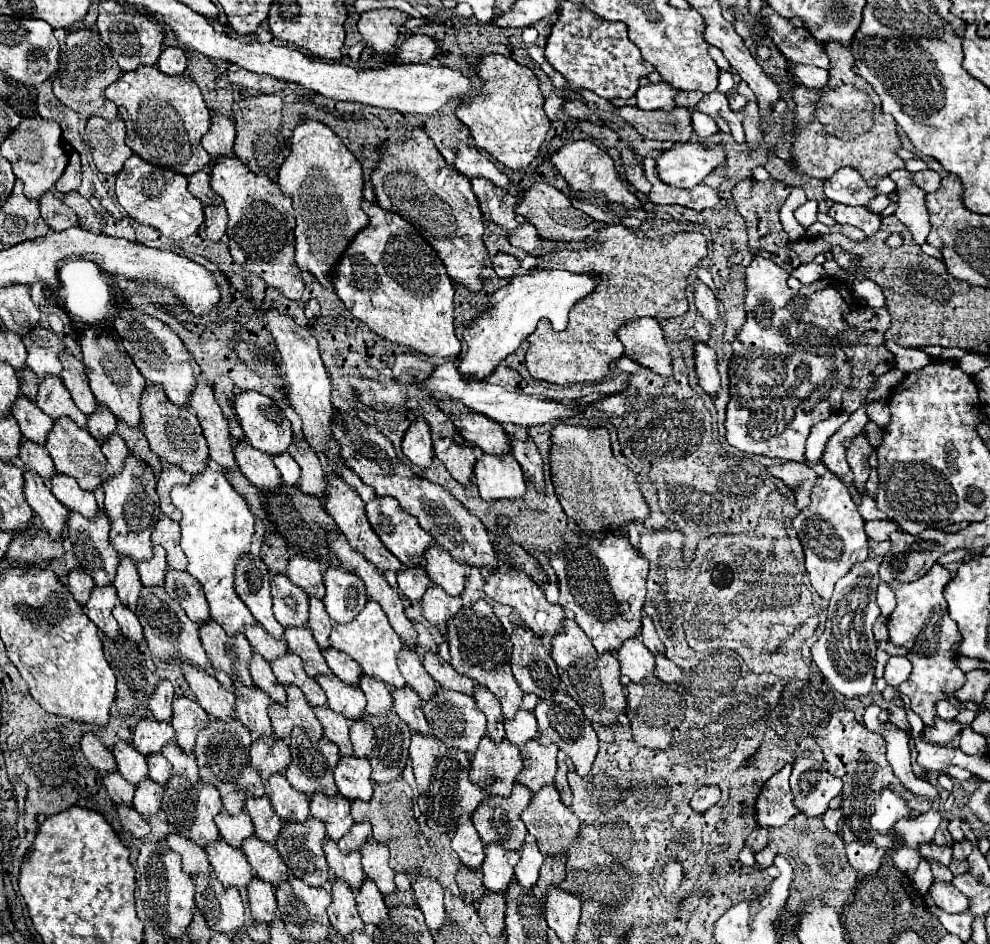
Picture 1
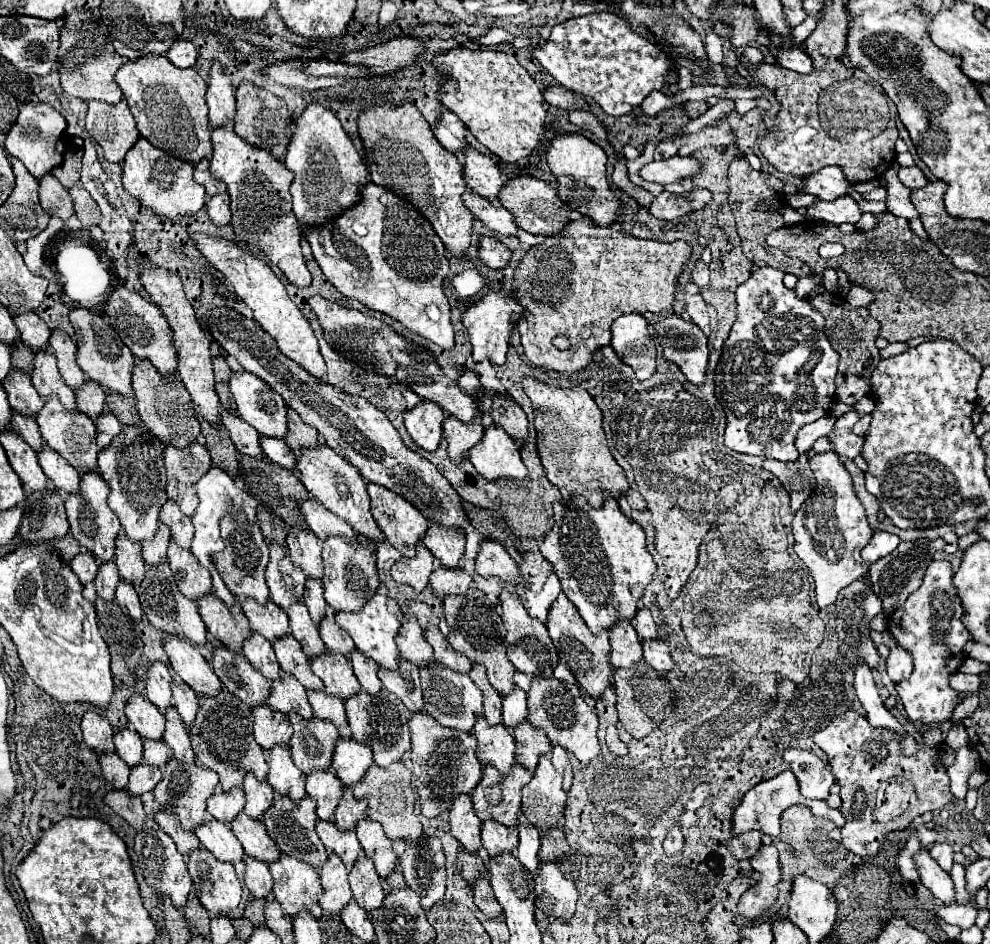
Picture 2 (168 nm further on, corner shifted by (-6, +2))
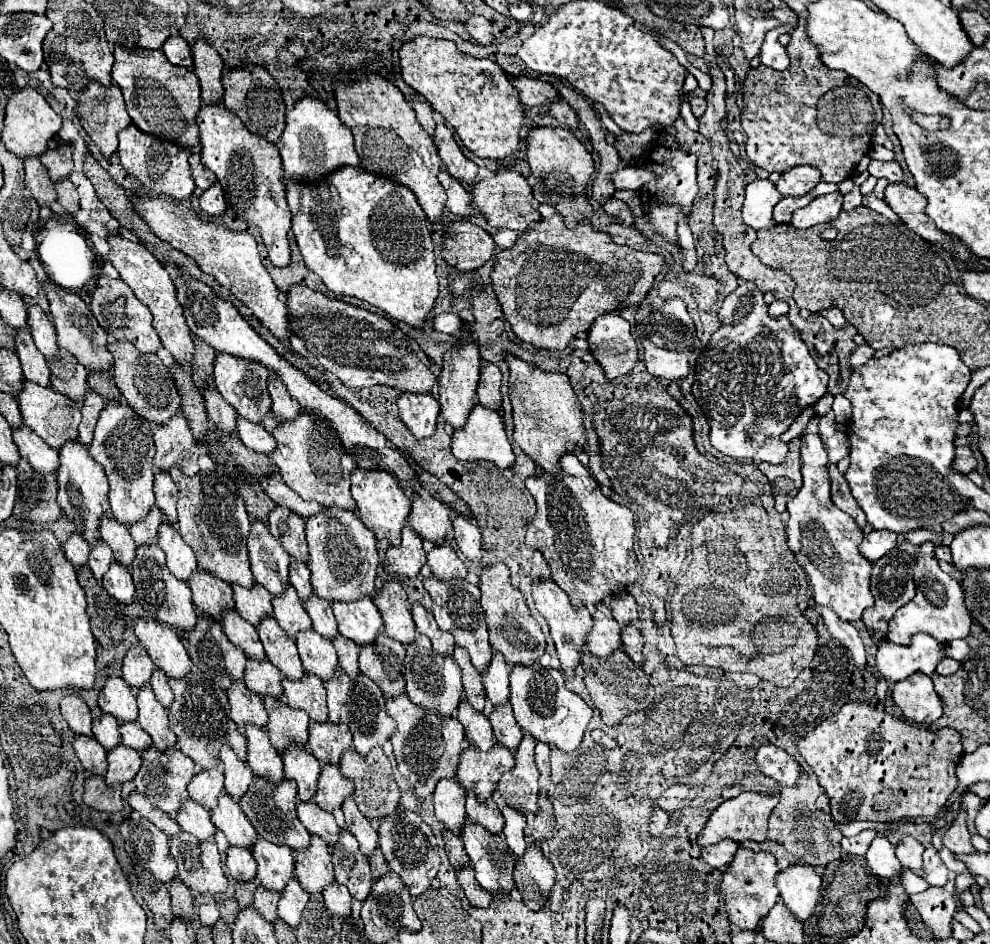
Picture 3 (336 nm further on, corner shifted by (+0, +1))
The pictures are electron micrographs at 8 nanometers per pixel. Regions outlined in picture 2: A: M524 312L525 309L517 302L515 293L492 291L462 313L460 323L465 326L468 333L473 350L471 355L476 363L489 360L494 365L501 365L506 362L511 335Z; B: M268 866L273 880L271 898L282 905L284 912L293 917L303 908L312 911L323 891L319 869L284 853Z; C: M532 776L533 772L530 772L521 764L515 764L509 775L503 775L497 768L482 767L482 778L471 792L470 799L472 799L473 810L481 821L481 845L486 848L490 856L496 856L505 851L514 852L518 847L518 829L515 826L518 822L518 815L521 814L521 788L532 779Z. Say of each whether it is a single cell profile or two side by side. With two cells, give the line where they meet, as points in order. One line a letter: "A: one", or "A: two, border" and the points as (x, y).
A: one
B: one
C: two, border (481, 821), (493, 818), (497, 822), (514, 827)

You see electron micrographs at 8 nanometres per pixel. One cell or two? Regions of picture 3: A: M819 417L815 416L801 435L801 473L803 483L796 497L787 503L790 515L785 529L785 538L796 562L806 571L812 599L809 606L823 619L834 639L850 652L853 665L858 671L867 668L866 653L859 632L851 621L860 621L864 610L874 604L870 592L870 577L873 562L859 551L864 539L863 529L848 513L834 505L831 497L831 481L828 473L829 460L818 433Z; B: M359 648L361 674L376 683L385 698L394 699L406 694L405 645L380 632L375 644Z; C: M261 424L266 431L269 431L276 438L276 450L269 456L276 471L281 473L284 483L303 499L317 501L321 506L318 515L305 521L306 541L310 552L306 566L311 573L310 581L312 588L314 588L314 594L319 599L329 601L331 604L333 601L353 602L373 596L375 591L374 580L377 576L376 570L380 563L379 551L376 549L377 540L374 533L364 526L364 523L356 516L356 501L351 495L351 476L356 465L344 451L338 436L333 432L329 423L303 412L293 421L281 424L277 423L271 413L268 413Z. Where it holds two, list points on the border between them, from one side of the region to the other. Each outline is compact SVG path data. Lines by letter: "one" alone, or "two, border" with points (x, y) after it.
A: two, border (812, 600), (823, 607), (831, 608), (843, 620), (849, 622)
B: one
C: two, border (321, 506), (336, 507), (354, 512)

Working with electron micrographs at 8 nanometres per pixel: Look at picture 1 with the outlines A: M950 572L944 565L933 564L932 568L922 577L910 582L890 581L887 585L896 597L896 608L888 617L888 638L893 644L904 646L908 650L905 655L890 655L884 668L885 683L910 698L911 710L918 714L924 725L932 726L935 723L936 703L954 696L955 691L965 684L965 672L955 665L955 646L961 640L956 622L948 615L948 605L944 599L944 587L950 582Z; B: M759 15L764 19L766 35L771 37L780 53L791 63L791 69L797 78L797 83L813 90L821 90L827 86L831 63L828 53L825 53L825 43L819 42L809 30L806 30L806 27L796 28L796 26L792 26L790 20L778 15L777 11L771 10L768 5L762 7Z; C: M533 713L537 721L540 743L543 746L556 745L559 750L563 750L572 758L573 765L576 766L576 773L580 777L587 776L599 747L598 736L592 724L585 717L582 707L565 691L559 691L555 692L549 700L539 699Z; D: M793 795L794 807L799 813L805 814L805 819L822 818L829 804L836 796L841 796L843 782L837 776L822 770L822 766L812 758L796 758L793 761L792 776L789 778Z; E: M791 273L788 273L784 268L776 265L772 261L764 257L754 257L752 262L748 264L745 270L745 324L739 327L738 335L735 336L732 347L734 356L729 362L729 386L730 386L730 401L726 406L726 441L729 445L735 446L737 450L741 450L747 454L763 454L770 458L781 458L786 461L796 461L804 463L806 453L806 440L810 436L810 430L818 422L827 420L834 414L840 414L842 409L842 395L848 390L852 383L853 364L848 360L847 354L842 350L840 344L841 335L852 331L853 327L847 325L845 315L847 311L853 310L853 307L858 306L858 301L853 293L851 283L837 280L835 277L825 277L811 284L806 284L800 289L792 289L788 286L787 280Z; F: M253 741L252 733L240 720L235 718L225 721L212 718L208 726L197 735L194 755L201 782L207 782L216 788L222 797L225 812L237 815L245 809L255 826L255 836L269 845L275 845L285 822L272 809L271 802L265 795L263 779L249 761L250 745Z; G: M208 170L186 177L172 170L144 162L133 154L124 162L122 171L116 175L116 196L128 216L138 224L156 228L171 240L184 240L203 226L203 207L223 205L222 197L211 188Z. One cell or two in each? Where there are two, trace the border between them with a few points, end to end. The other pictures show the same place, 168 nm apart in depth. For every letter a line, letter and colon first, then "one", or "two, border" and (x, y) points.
A: two, border (904, 655), (907, 657), (911, 669), (909, 676), (897, 689)
B: two, border (791, 65), (794, 63), (810, 64), (822, 67), (828, 71)
C: one
D: one
E: one
F: two, border (265, 795), (247, 798), (244, 801), (245, 808)
G: two, border (187, 177), (187, 189), (203, 206)

